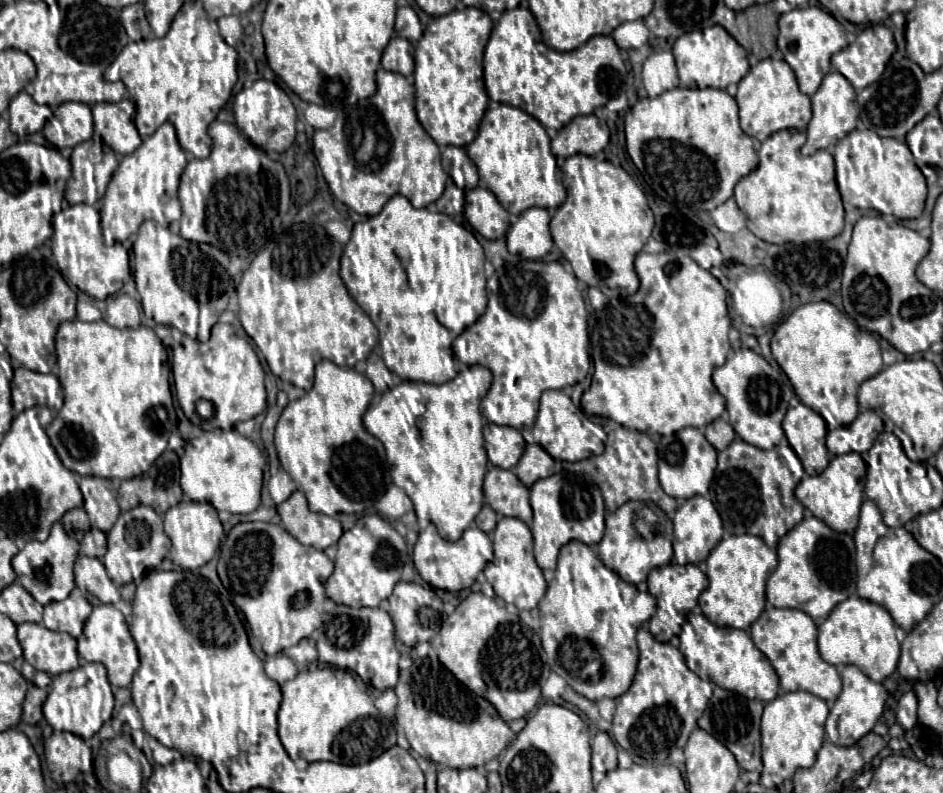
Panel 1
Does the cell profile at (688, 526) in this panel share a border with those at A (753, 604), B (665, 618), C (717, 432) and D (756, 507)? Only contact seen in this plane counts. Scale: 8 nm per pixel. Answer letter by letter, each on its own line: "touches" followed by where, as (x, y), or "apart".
A: touches (711, 550)
B: touches (686, 564)
C: apart
D: touches (718, 513)

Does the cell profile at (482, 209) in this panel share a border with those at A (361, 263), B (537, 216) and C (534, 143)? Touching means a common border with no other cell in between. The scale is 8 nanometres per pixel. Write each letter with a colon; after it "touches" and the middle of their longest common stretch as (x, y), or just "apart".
A: touches (469, 226)
B: touches (508, 228)
C: touches (499, 202)

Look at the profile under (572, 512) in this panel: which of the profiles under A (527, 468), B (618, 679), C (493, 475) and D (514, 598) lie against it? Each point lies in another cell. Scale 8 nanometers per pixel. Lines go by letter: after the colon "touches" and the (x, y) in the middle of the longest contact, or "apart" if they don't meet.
A: touches (541, 478)
B: touches (575, 540)
C: touches (530, 505)
D: touches (533, 544)

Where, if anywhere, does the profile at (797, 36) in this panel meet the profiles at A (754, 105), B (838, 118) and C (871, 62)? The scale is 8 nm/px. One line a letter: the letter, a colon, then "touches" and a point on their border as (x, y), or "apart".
A: touches (795, 77)
B: touches (821, 82)
C: touches (835, 53)

